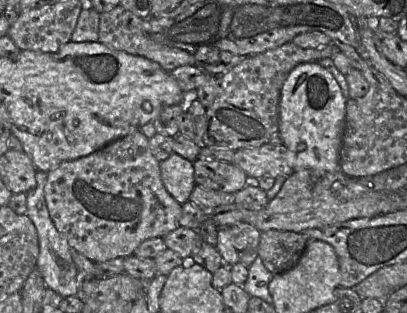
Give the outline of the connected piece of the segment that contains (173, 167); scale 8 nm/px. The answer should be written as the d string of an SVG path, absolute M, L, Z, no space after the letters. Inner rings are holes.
M173 152L159 166L161 180L169 194L180 204L189 201L196 185L193 162Z

